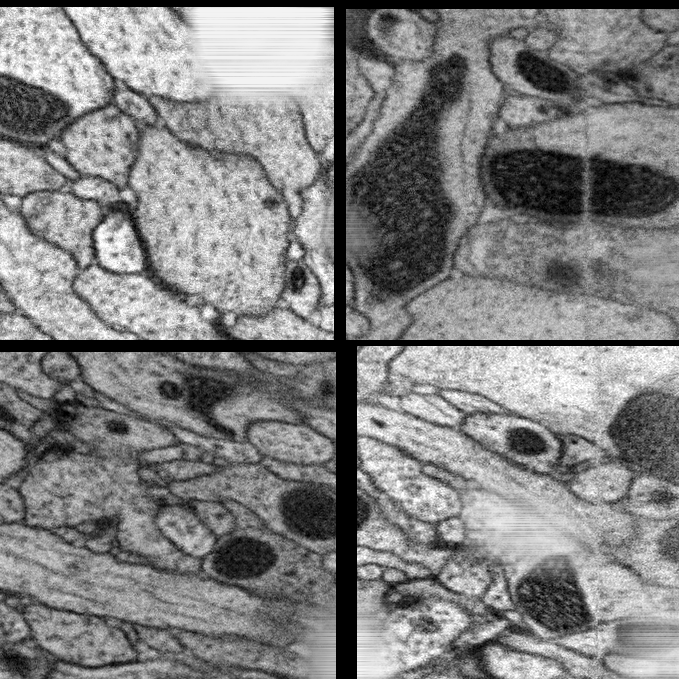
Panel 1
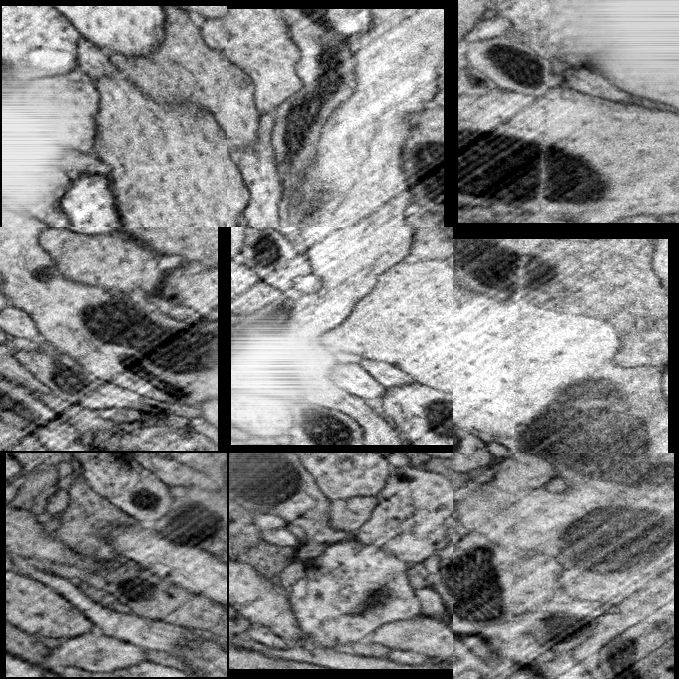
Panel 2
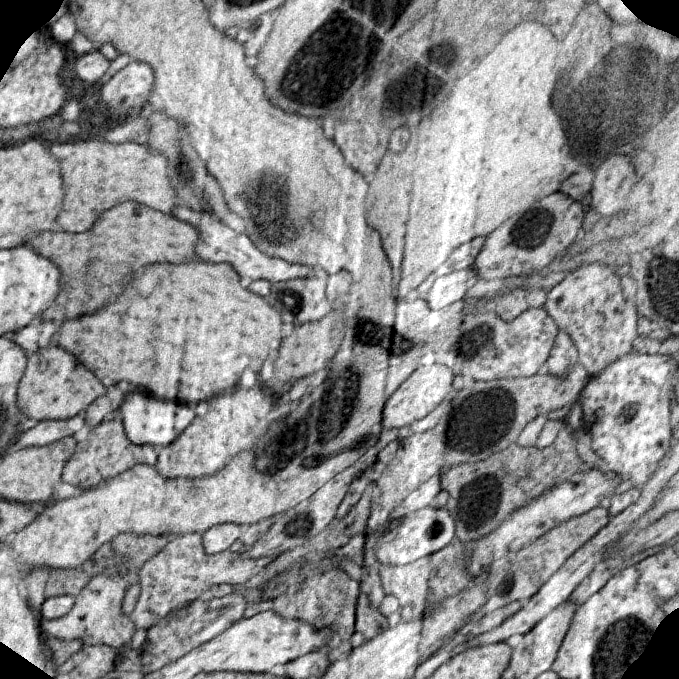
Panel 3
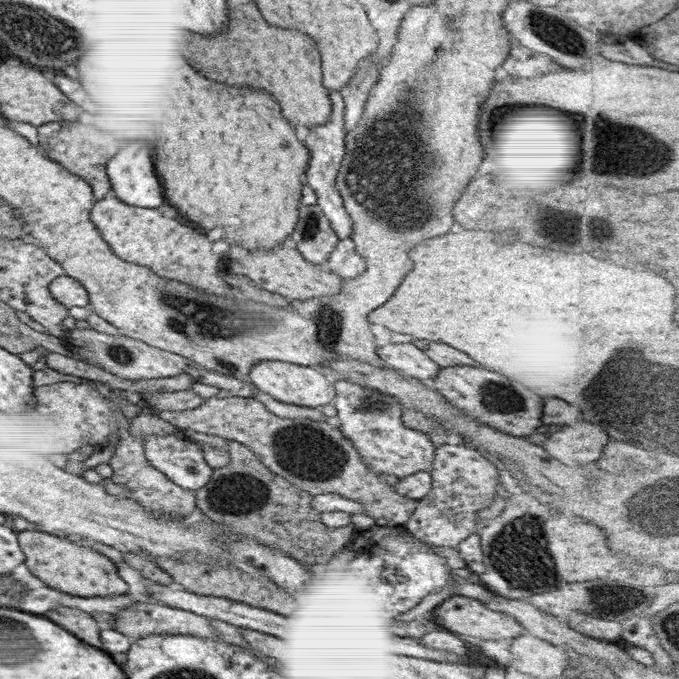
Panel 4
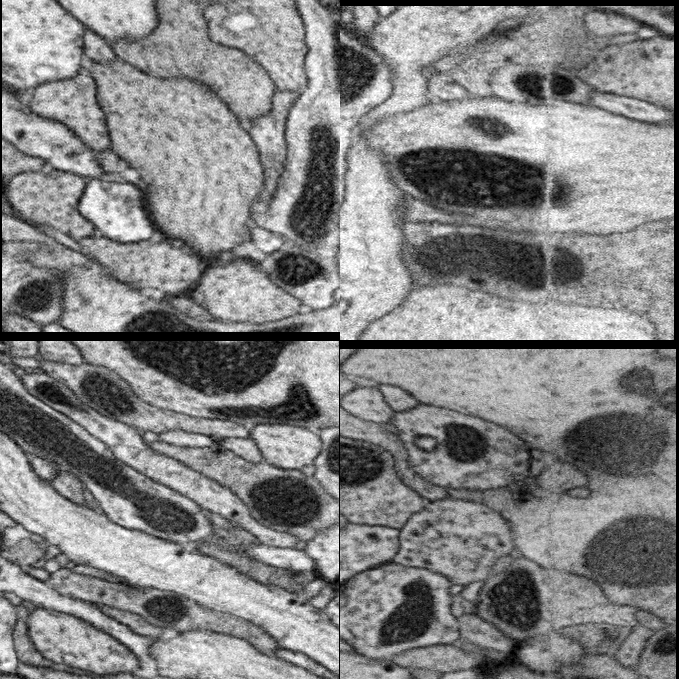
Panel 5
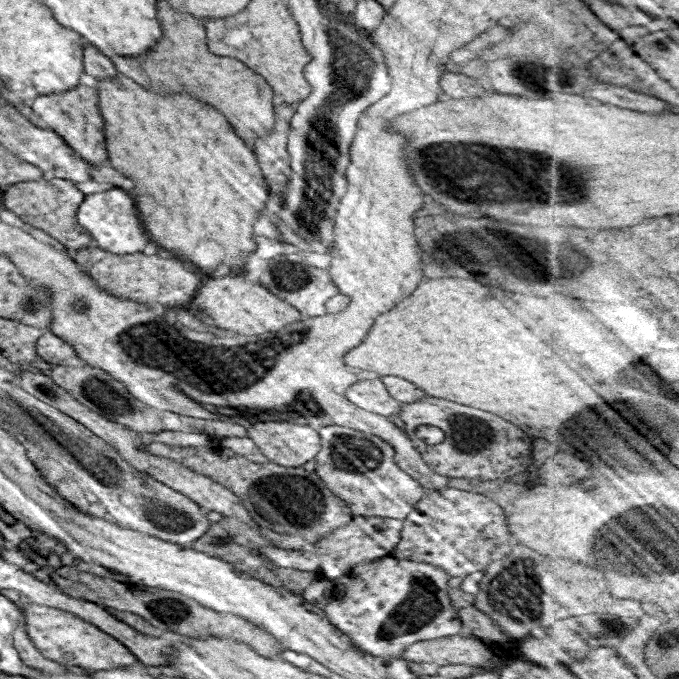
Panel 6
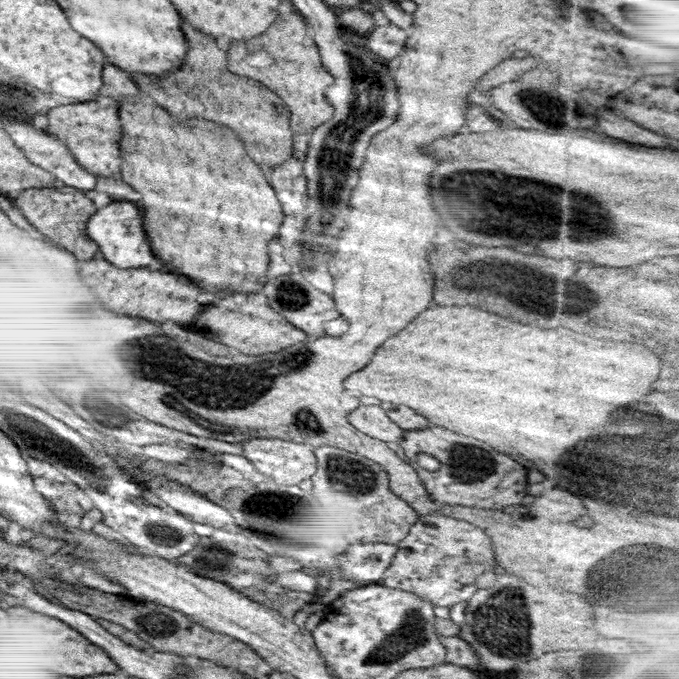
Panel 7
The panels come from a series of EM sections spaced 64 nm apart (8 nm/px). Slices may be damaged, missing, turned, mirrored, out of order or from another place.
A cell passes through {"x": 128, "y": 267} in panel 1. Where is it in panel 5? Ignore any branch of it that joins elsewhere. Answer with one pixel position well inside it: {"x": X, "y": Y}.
{"x": 118, "y": 210}

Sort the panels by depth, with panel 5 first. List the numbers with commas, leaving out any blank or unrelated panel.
5, 6, 7, 2, 3, 4, 1

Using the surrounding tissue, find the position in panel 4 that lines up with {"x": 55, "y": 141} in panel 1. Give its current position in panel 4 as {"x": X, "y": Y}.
{"x": 73, "y": 72}

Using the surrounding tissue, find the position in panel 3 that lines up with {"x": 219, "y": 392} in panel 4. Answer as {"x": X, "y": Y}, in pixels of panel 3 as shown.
{"x": 382, "y": 464}

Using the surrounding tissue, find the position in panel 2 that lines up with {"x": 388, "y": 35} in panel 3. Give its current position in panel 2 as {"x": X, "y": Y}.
{"x": 542, "y": 201}

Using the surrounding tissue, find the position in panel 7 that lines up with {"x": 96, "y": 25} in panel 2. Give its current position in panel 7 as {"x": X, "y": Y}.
{"x": 123, "y": 54}

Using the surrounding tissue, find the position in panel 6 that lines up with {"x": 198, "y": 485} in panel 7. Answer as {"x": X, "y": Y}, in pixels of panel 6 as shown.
{"x": 202, "y": 470}

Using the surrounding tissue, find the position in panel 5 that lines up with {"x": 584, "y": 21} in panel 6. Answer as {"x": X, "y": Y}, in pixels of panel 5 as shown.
{"x": 578, "y": 27}

